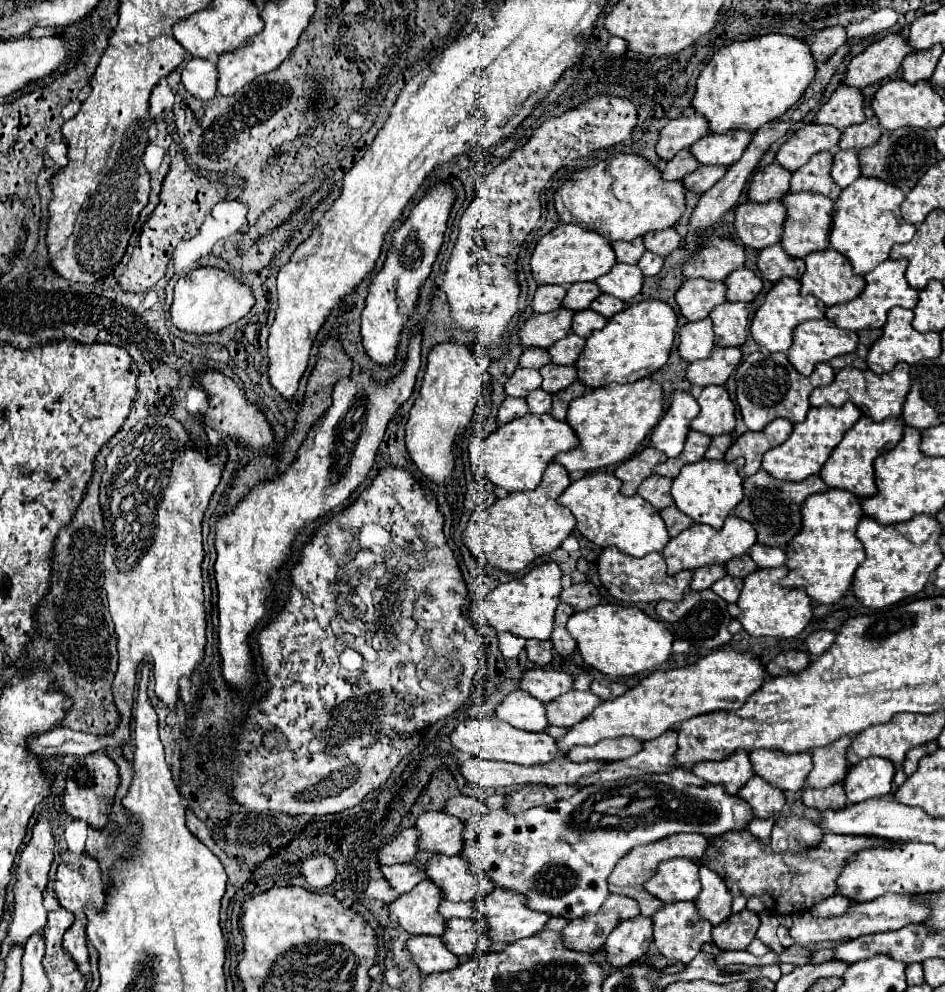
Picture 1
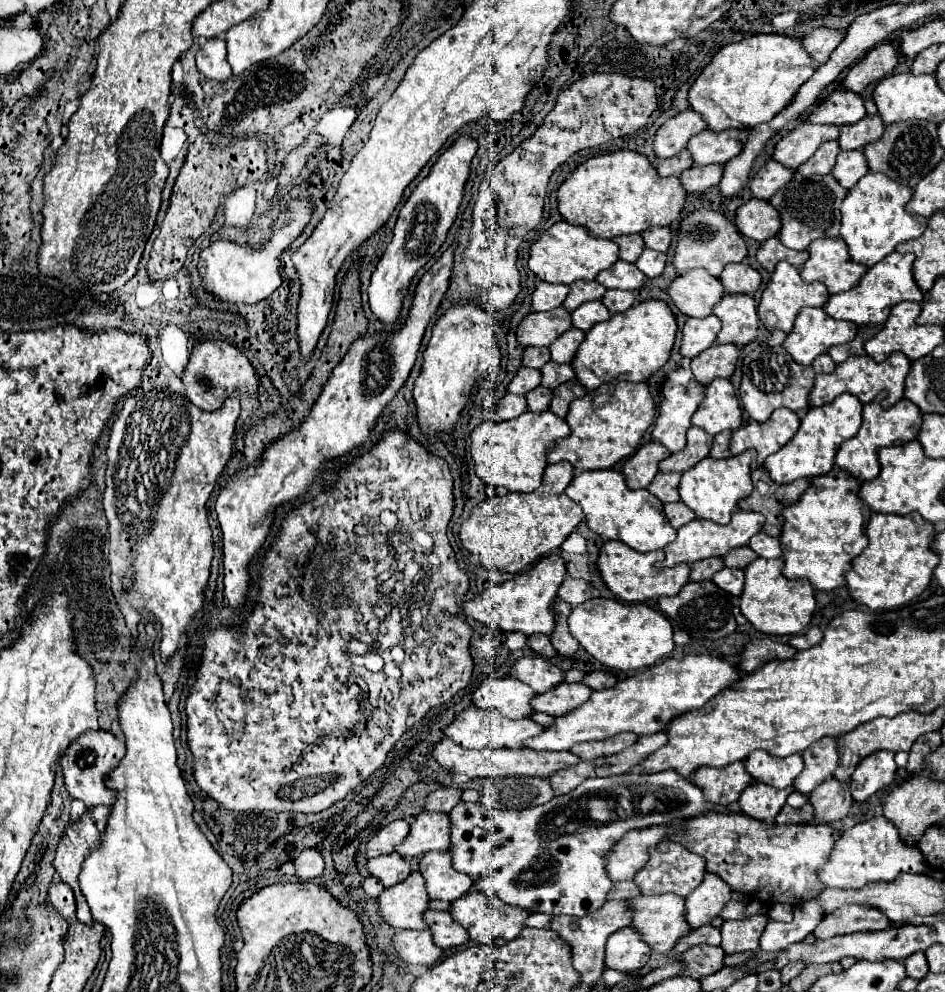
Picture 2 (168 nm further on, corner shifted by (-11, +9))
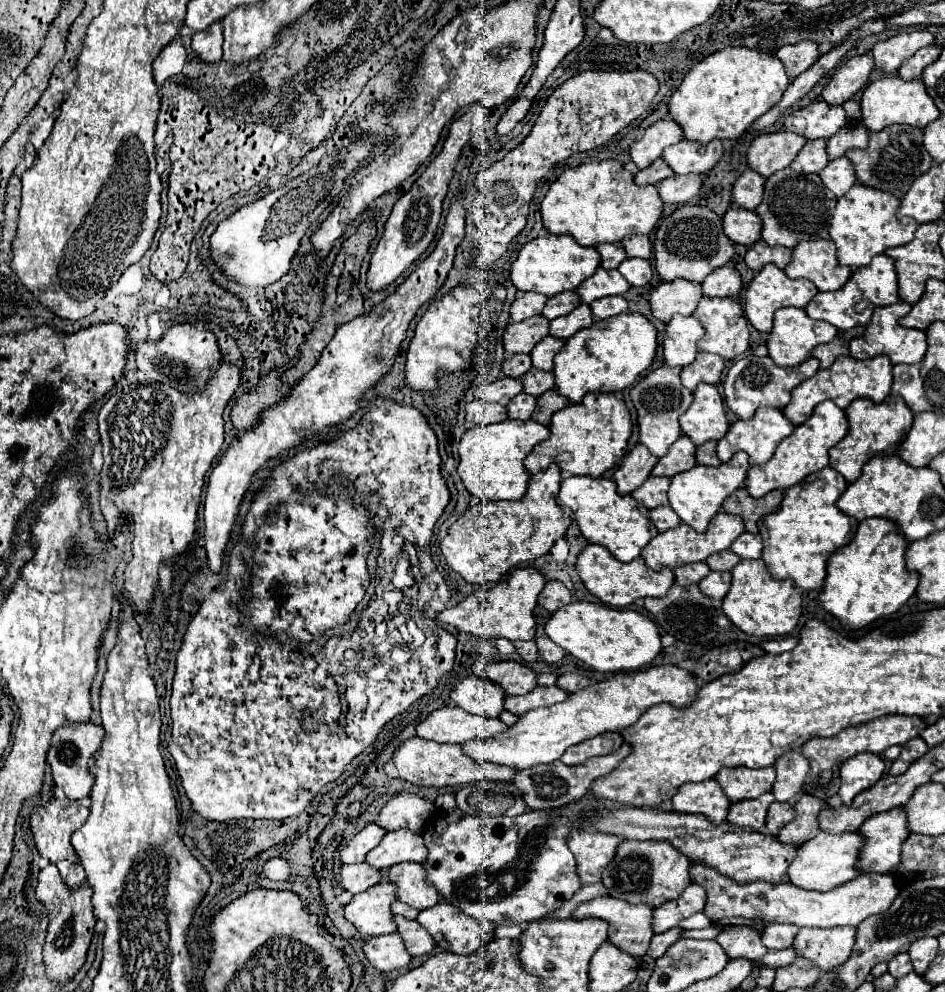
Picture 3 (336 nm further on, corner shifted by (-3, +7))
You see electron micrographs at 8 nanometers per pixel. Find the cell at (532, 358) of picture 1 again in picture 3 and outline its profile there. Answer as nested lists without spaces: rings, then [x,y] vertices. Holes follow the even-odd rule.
[[[515,354],[503,362],[503,372],[505,372],[505,376],[511,376],[511,378],[523,376],[529,368],[531,368],[529,354]]]

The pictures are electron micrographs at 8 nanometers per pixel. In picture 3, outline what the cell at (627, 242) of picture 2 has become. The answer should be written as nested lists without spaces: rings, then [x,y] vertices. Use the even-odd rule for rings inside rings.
[[[613,242],[613,244],[599,244],[597,246],[597,252],[601,254],[601,266],[605,270],[611,270],[611,268],[617,268],[625,258],[625,248],[621,246],[621,242]]]

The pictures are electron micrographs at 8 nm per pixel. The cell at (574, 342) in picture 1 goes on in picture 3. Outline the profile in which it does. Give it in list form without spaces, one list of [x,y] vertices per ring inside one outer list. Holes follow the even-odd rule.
[[[547,336],[543,338],[533,350],[531,350],[531,360],[533,360],[533,366],[539,368],[539,370],[545,370],[545,372],[551,372],[553,370],[553,358],[555,354],[563,348],[563,340],[561,338],[553,338],[553,336]]]

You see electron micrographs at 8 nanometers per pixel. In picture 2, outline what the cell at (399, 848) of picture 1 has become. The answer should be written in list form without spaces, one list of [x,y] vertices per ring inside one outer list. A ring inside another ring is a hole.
[[[395,820],[387,824],[367,842],[367,858],[391,854],[407,834],[409,834],[409,824],[405,820]]]

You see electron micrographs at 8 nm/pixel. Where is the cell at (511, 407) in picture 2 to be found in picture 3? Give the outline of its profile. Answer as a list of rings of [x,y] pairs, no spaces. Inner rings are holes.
[[[475,398],[471,404],[467,404],[467,426],[495,424],[503,420],[507,420],[507,410],[501,404],[485,402],[481,398]]]

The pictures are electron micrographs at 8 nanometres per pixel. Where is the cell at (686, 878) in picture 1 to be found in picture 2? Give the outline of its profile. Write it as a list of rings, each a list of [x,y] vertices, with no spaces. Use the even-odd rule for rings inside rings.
[[[669,842],[669,852],[661,854],[657,848],[649,848],[649,860],[647,864],[635,874],[633,882],[639,886],[641,894],[677,894],[677,896],[687,896],[691,894],[705,876],[705,862],[701,856],[695,856],[693,852],[687,852],[681,844]]]

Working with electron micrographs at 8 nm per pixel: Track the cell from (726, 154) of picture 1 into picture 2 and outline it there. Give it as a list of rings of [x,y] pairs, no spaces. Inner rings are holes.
[[[703,130],[695,134],[687,142],[687,150],[691,152],[693,164],[707,166],[707,164],[727,164],[733,156],[737,156],[747,140],[745,130],[725,130],[725,132],[711,132]]]

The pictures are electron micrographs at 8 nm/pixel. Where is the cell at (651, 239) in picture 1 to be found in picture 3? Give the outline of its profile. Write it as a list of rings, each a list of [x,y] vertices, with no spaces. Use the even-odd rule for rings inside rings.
[[[637,234],[637,236],[627,236],[621,240],[623,248],[627,250],[627,256],[637,256],[637,258],[651,258],[653,248],[651,248],[651,240],[649,236]]]

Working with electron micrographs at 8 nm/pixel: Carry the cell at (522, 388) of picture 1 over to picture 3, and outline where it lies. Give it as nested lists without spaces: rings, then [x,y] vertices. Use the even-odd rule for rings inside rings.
[[[501,378],[493,384],[487,384],[483,388],[479,388],[475,394],[487,402],[499,402],[503,406],[509,404],[511,398],[515,398],[519,392],[523,392],[523,384],[519,382],[519,378]]]

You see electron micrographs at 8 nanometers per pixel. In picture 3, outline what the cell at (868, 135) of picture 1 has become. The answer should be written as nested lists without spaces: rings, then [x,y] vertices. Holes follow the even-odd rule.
[[[847,124],[827,140],[827,154],[831,160],[843,156],[851,148],[867,148],[869,130],[865,124]]]

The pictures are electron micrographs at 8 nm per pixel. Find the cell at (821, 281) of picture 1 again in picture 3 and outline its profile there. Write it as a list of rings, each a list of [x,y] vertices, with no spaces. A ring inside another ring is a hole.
[[[831,240],[799,242],[793,248],[793,260],[785,268],[789,278],[807,278],[821,292],[839,290],[851,276],[851,268],[841,266]]]

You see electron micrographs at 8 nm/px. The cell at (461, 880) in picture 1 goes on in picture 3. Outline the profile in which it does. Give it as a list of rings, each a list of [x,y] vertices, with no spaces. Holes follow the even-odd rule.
[[[401,862],[391,866],[389,880],[397,884],[397,900],[417,910],[435,906],[441,898],[439,890],[427,882],[427,868],[421,862]]]

